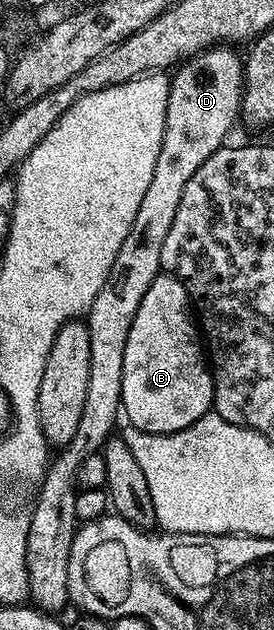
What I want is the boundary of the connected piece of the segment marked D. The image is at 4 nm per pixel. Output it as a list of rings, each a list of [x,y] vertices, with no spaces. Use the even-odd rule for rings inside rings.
[[[211,46],[203,51],[194,53],[193,56],[181,61],[173,69],[172,75],[169,77],[170,89],[168,90],[168,104],[167,104],[167,117],[164,118],[164,126],[166,129],[163,132],[163,144],[160,146],[159,158],[156,161],[156,166],[152,175],[152,182],[148,185],[148,190],[145,191],[144,198],[141,199],[140,208],[136,213],[136,218],[132,221],[132,228],[128,232],[128,236],[124,238],[123,245],[120,246],[119,253],[116,254],[116,260],[112,264],[111,273],[108,274],[107,281],[104,286],[100,287],[100,292],[96,294],[95,300],[92,302],[88,311],[88,327],[90,329],[90,365],[88,366],[88,394],[84,394],[84,410],[80,414],[80,422],[76,426],[76,434],[72,434],[72,442],[61,445],[57,449],[58,457],[51,459],[46,465],[46,474],[42,478],[42,483],[37,485],[36,495],[32,500],[32,507],[30,510],[30,525],[28,526],[28,550],[26,551],[26,565],[28,566],[28,580],[30,582],[30,595],[29,599],[41,611],[47,614],[58,614],[62,607],[67,607],[70,595],[68,594],[68,558],[72,554],[72,542],[74,541],[74,533],[80,527],[80,521],[76,514],[76,498],[78,497],[79,489],[76,487],[78,484],[78,471],[84,462],[84,458],[88,458],[88,454],[93,452],[101,452],[102,447],[106,445],[106,441],[110,439],[114,429],[114,423],[117,422],[118,416],[120,420],[120,409],[122,407],[122,383],[124,382],[124,354],[128,346],[128,330],[132,330],[132,318],[136,318],[136,310],[140,306],[140,298],[144,298],[144,294],[148,290],[148,286],[152,286],[152,282],[160,274],[162,268],[162,251],[164,250],[164,238],[168,238],[168,230],[172,226],[172,218],[176,218],[176,210],[180,206],[180,198],[184,194],[184,186],[188,186],[188,182],[192,178],[192,174],[196,174],[196,170],[205,162],[208,157],[227,143],[226,135],[230,132],[230,127],[234,124],[234,119],[239,119],[240,109],[242,106],[242,69],[244,67],[244,60],[241,55],[237,56],[233,52],[233,47],[230,46]]]

